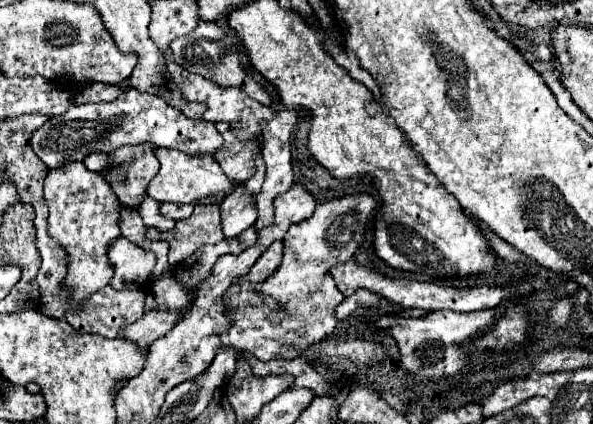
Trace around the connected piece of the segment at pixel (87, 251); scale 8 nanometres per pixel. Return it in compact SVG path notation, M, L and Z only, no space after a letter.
M65 163L65 167L49 171L45 179L45 201L49 205L49 237L55 239L69 257L61 289L67 291L67 303L77 307L93 293L107 287L113 279L113 265L107 259L107 247L115 237L119 237L119 199L103 175L89 171L83 163Z

